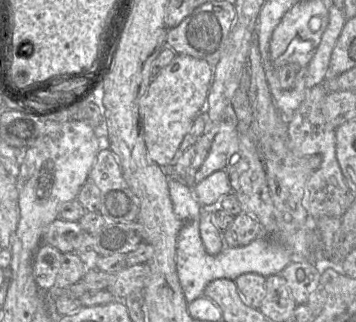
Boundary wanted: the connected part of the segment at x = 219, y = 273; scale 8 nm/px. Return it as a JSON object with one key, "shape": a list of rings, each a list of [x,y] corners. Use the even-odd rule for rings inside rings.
{"shape":[[[169,176],[168,185],[174,213],[182,222],[176,249],[176,269],[187,304],[204,296],[205,287],[213,280],[225,278],[234,281],[241,274],[248,272],[264,277],[281,274],[283,269],[293,261],[295,255],[292,251],[268,234],[260,235],[248,245],[226,246],[217,255],[208,254],[200,235],[201,206],[192,188],[179,176]]]}

